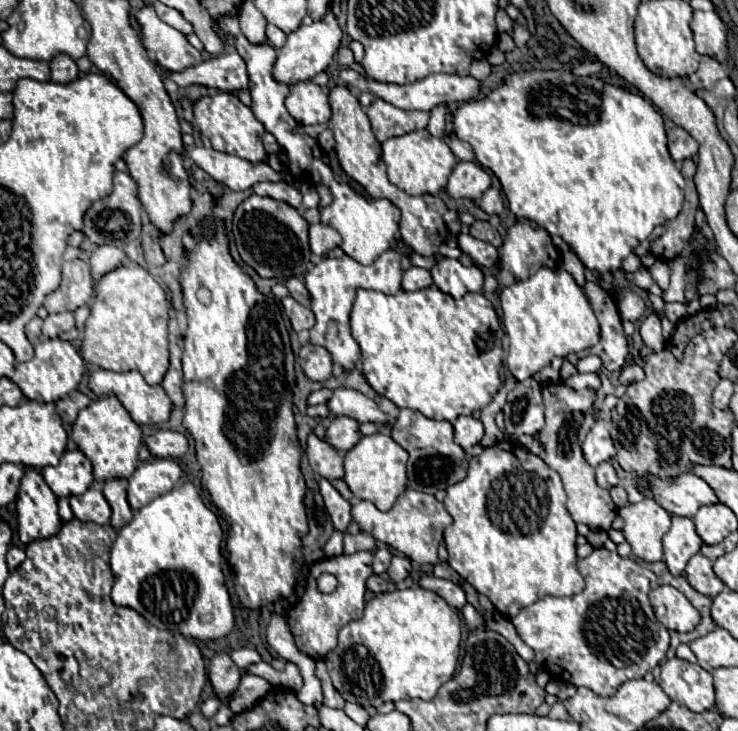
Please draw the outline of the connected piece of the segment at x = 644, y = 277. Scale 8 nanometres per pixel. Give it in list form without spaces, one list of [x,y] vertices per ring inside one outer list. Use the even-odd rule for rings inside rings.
[[[648,270],[646,272],[624,272],[624,276],[626,276],[626,280],[630,280],[630,282],[634,282],[636,286],[640,286],[642,290],[648,290],[652,286],[652,276],[648,274]]]

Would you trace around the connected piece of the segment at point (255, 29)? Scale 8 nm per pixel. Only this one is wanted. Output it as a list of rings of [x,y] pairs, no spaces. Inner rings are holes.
[[[244,2],[238,14],[240,28],[252,44],[266,42],[266,20],[252,2]]]

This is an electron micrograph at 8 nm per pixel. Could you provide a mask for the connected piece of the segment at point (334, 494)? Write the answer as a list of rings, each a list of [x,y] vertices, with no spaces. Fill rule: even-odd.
[[[320,478],[318,480],[318,486],[320,486],[320,494],[324,498],[324,504],[326,504],[326,510],[334,522],[334,528],[336,530],[342,530],[346,532],[346,526],[350,524],[352,520],[352,514],[350,514],[350,502],[346,502],[338,490],[330,484],[330,480],[326,478]]]

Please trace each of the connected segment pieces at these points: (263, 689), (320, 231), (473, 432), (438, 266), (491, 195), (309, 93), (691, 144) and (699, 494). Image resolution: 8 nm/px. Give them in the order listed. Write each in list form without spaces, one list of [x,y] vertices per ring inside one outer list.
[[[242,676],[242,682],[238,686],[238,690],[232,694],[228,706],[232,708],[234,714],[240,714],[252,706],[256,706],[268,692],[272,690],[272,686],[260,678],[260,676]]]
[[[326,224],[310,226],[310,250],[312,250],[312,254],[326,256],[332,248],[336,248],[340,244],[342,244],[342,238],[334,228],[330,228]]]
[[[458,416],[452,426],[454,426],[454,440],[464,450],[478,444],[482,440],[482,436],[484,436],[482,422],[472,418],[472,416]]]
[[[440,258],[432,268],[430,268],[434,284],[454,296],[462,298],[466,292],[480,292],[482,290],[482,270],[478,266],[462,266],[454,258]]]
[[[488,188],[488,190],[484,192],[484,196],[478,200],[478,206],[480,206],[486,214],[502,214],[504,202],[501,192],[496,188]]]
[[[298,82],[290,86],[290,94],[286,98],[286,108],[290,116],[302,124],[324,124],[330,120],[330,104],[328,96],[322,92],[322,88],[314,82]]]
[[[674,126],[668,130],[668,150],[676,162],[682,162],[698,154],[698,144],[684,128]]]
[[[684,472],[684,476],[672,476],[672,480],[646,476],[646,482],[648,488],[644,492],[652,496],[666,512],[676,516],[692,518],[700,506],[718,502],[714,490],[690,472]]]

